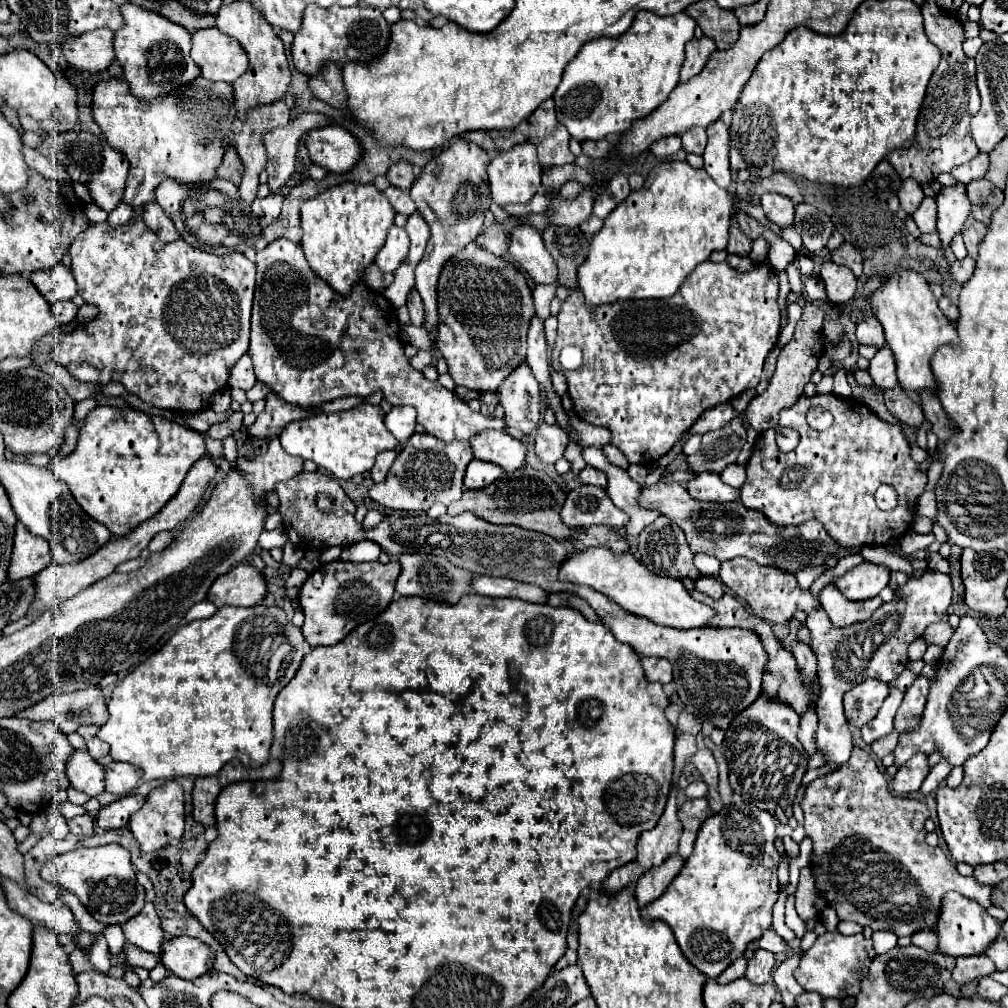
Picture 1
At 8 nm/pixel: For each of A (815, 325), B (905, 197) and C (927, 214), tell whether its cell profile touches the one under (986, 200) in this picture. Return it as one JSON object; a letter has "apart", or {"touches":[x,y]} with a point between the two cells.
{"A":"apart","B":"apart","C":"apart"}

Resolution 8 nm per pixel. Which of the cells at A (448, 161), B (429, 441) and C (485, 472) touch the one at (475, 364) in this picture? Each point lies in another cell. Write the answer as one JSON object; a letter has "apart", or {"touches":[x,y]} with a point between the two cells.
{"A":{"touches":[438,278]},"B":"apart","C":"apart"}

